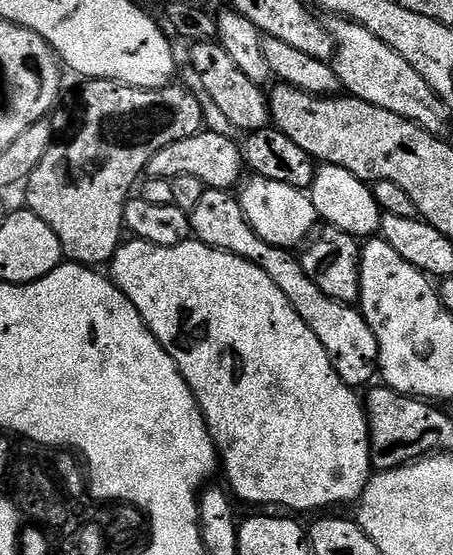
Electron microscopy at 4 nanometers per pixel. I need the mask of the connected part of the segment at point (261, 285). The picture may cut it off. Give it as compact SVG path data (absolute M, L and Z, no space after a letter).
M127 239L120 244L119 250L109 262L109 276L115 282L115 286L129 299L129 303L137 307L141 319L149 327L157 343L165 347L165 351L173 359L173 363L177 363L180 373L187 380L187 386L195 393L197 403L207 421L209 435L215 440L215 449L219 452L221 473L227 476L232 489L230 492L236 498L239 496L241 500L248 501L251 505L284 505L287 508L284 510L294 511L296 514L307 513L310 509L327 511L330 510L327 509L330 505L343 505L346 501L358 502L373 476L371 440L364 402L360 394L358 397L355 394L358 392L352 386L345 384L341 375L337 375L325 347L321 347L321 339L317 339L317 335L313 335L313 331L305 327L305 319L301 319L301 315L293 311L293 303L285 299L281 287L277 287L277 283L273 283L273 279L269 279L269 275L265 275L261 267L223 249L211 249L205 243L194 239L177 247L157 247L157 243Z

